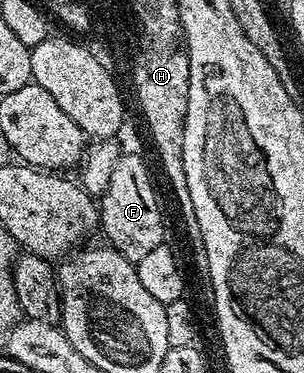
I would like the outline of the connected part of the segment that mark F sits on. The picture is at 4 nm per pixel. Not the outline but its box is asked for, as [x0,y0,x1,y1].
[97,154,165,265]

